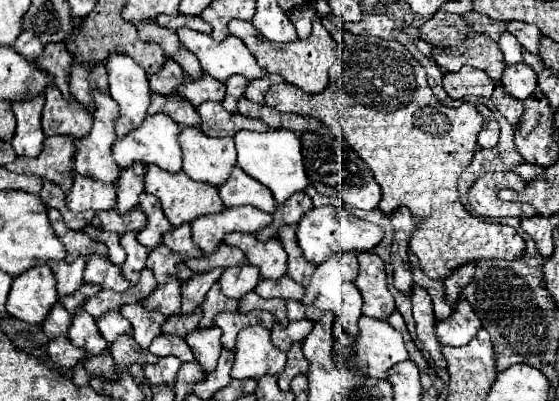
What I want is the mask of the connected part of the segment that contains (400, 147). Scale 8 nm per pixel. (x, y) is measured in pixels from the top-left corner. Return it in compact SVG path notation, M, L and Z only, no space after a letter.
M324 17L324 27L330 35L344 45L342 53L342 77L330 81L322 95L308 95L302 89L282 83L274 85L266 93L266 105L282 111L308 115L322 121L336 137L344 137L352 149L370 165L374 179L382 187L382 201L378 209L388 215L394 213L400 205L406 205L414 217L424 217L426 223L412 233L410 249L418 257L422 271L430 279L446 279L454 269L476 263L482 259L506 259L514 261L524 255L524 239L516 229L508 225L490 223L482 217L470 215L460 203L458 195L458 177L472 163L476 151L476 137L484 125L484 117L478 113L474 103L462 103L458 109L450 109L434 97L432 89L426 83L426 71L414 61L412 53L398 41L382 41L378 37L354 37L346 29L340 29L330 17Z

